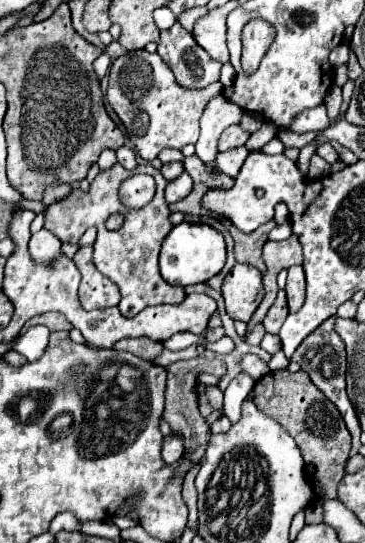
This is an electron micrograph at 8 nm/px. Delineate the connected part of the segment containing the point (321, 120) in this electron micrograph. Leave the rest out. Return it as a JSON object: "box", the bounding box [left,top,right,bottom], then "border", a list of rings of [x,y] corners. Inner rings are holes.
{"box":[291,105,329,133],"border":[[[325,105],[307,109],[295,117],[295,123],[291,123],[291,131],[295,133],[307,133],[307,131],[323,131],[329,127]]]}

